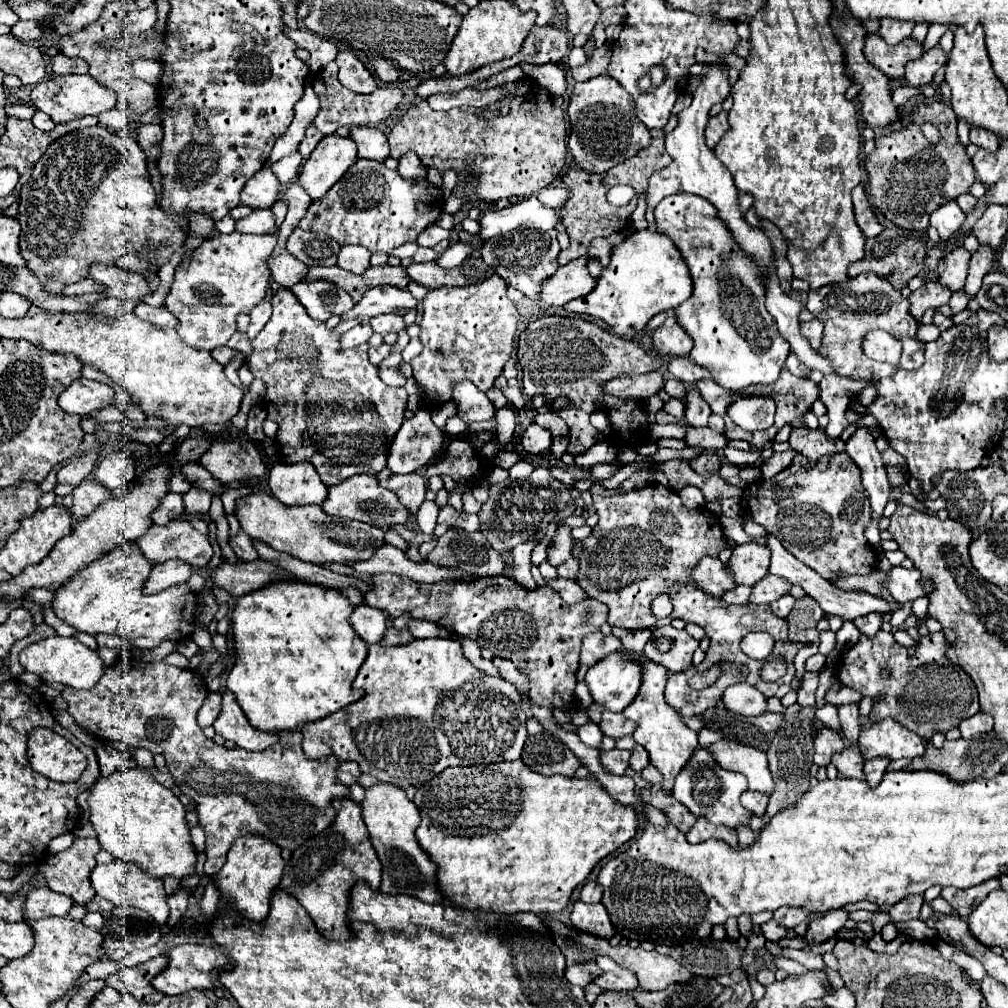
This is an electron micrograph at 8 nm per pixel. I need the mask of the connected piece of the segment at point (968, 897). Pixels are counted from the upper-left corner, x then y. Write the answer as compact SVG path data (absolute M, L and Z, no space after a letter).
M992 879L992 881L984 881L984 885L976 885L972 889L956 889L956 887L942 889L942 897L954 907L954 911L960 917L968 917L972 913L972 909L976 909L976 905L980 905L980 901L984 901L984 897L996 889L1000 889L1000 881Z

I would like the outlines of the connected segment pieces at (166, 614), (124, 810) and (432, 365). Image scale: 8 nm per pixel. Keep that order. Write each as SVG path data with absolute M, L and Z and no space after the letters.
M136 543L116 547L114 551L92 561L84 571L78 571L68 583L64 583L54 593L52 611L76 631L90 635L118 635L140 649L154 649L166 639L178 641L190 637L200 627L198 595L192 593L186 583L180 583L146 597L142 589L152 567L154 563L142 555Z
M144 769L100 777L92 785L88 805L100 847L116 859L130 861L156 879L184 879L196 873L196 849L190 839L186 811L178 797L168 787L156 783Z
M492 275L490 279L468 285L468 287L440 287L430 291L424 297L424 315L420 323L420 339L422 339L422 353L410 361L414 369L414 379L422 391L422 405L426 401L434 403L448 403L452 399L454 385L460 381L472 381L478 389L488 391L496 377L502 373L504 363L510 359L514 333L518 327L518 311L516 305L506 297L506 283L502 277Z

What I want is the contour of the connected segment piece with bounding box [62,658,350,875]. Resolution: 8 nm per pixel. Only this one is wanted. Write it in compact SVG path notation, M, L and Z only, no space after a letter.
M137 659L120 660L110 665L100 679L96 689L76 691L66 687L62 697L68 703L68 713L74 721L102 741L118 741L134 749L148 749L150 753L160 753L166 759L166 765L176 779L180 791L196 803L200 825L206 831L206 863L204 873L216 875L226 863L226 853L232 847L234 839L240 835L256 833L276 843L282 849L298 849L306 839L322 833L328 825L334 823L336 811L332 801L350 799L350 789L336 779L336 769L340 759L334 755L322 757L322 761L312 761L302 751L302 733L282 733L276 745L266 751L252 753L240 747L226 749L208 741L196 723L198 709L202 707L208 691L200 673L190 669L178 669L164 661L144 662Z

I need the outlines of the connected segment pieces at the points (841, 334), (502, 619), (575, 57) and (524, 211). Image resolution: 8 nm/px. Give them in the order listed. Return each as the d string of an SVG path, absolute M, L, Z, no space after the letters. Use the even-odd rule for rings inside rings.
M874 271L862 273L854 279L848 279L846 283L826 285L816 291L810 291L806 309L824 323L822 345L818 353L832 361L834 371L838 375L864 381L878 381L880 377L890 377L896 371L894 365L872 361L862 353L860 337L866 331L878 327L882 327L888 333L898 333L902 341L902 359L900 359L902 369L918 369L924 363L924 345L916 341L918 323L914 325L914 319L908 313L908 299L904 299L900 291L896 291L886 279L878 277ZM850 305L854 305L854 309Z
M376 573L370 579L366 603L382 609L392 619L408 613L412 619L426 619L450 633L474 639L496 657L510 659L530 679L532 705L564 711L576 709L574 689L582 639L586 633L598 631L608 617L608 607L600 601L586 599L580 605L568 605L550 587L528 591L504 575L474 581L418 583L404 575Z
M572 47L570 53L568 53L568 67L580 67L586 63L586 53L584 49L578 49L578 47Z
M530 197L522 203L508 205L504 209L486 211L480 217L480 241L488 241L492 237L506 235L514 229L540 229L550 231L558 223L558 211L542 205L536 197Z

